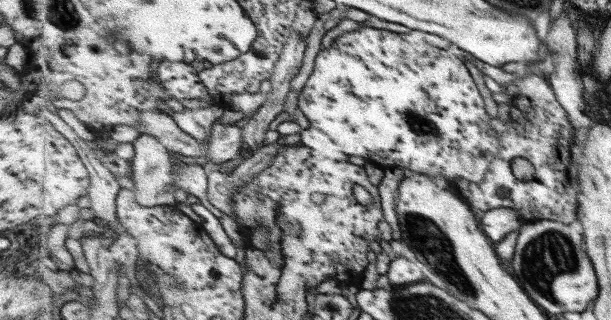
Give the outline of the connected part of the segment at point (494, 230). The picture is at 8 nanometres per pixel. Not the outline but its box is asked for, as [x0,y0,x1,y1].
[481,208,527,243]

